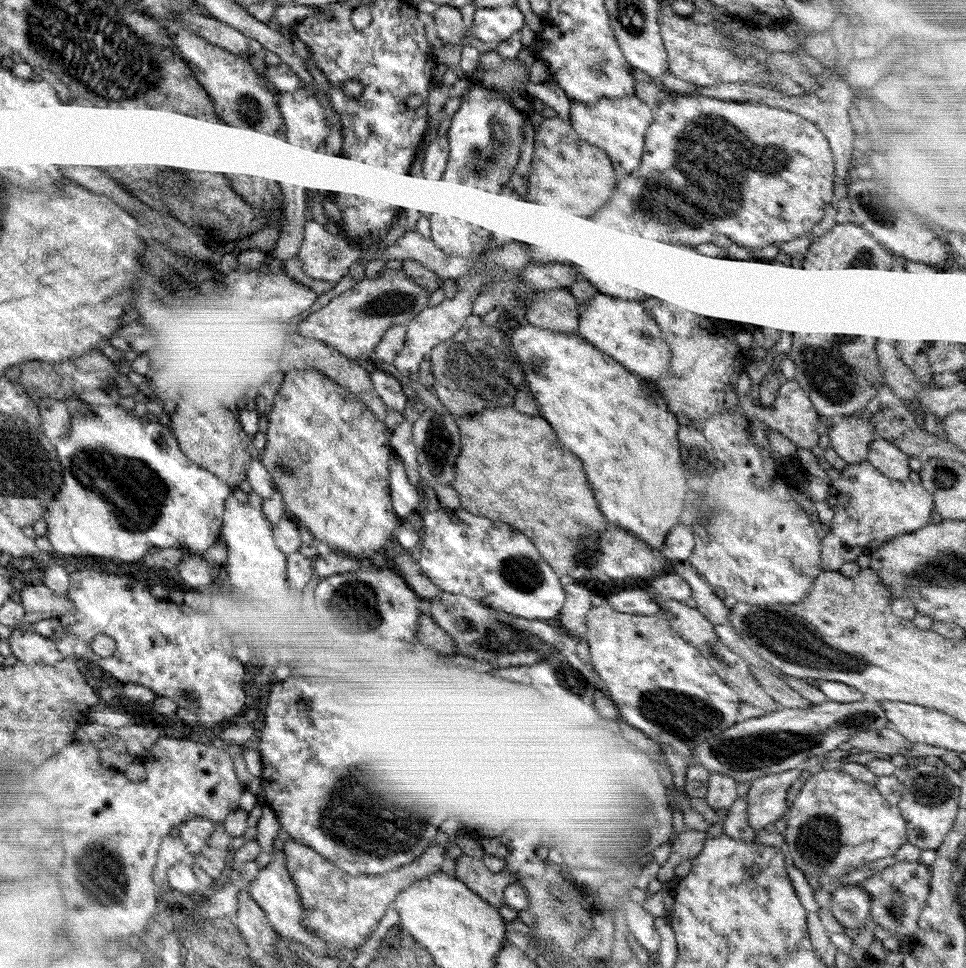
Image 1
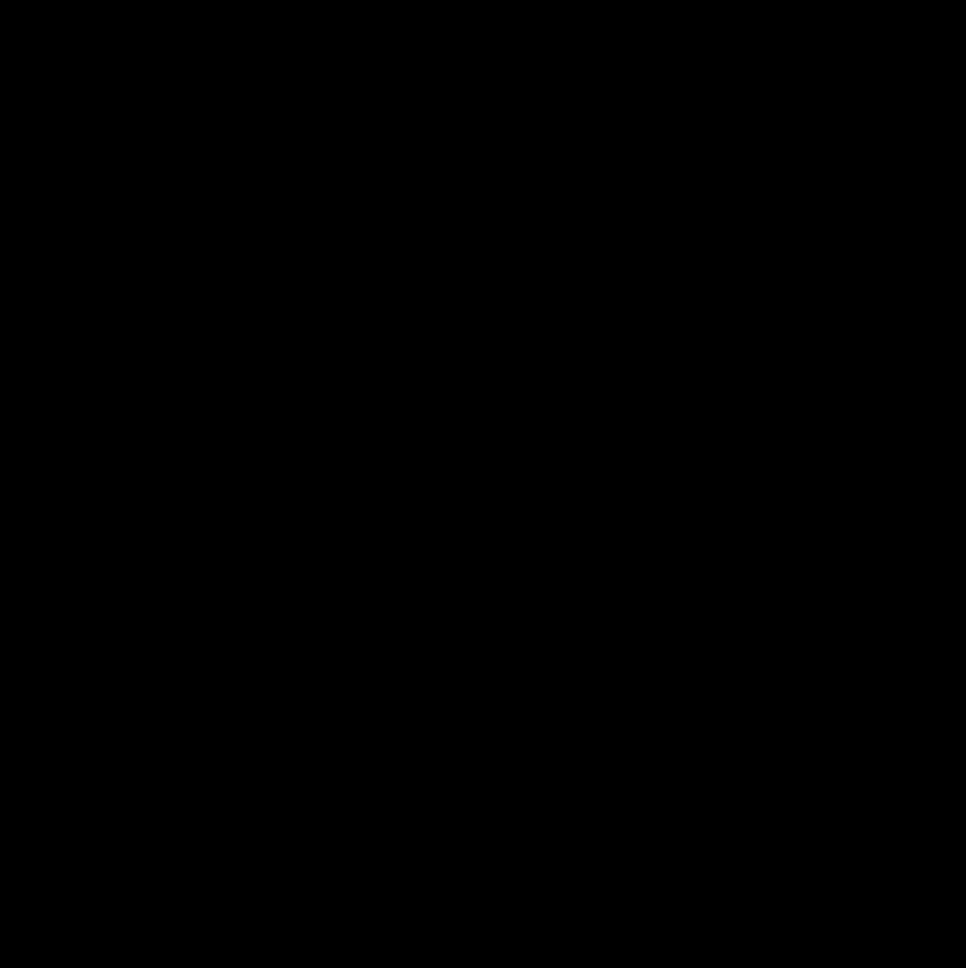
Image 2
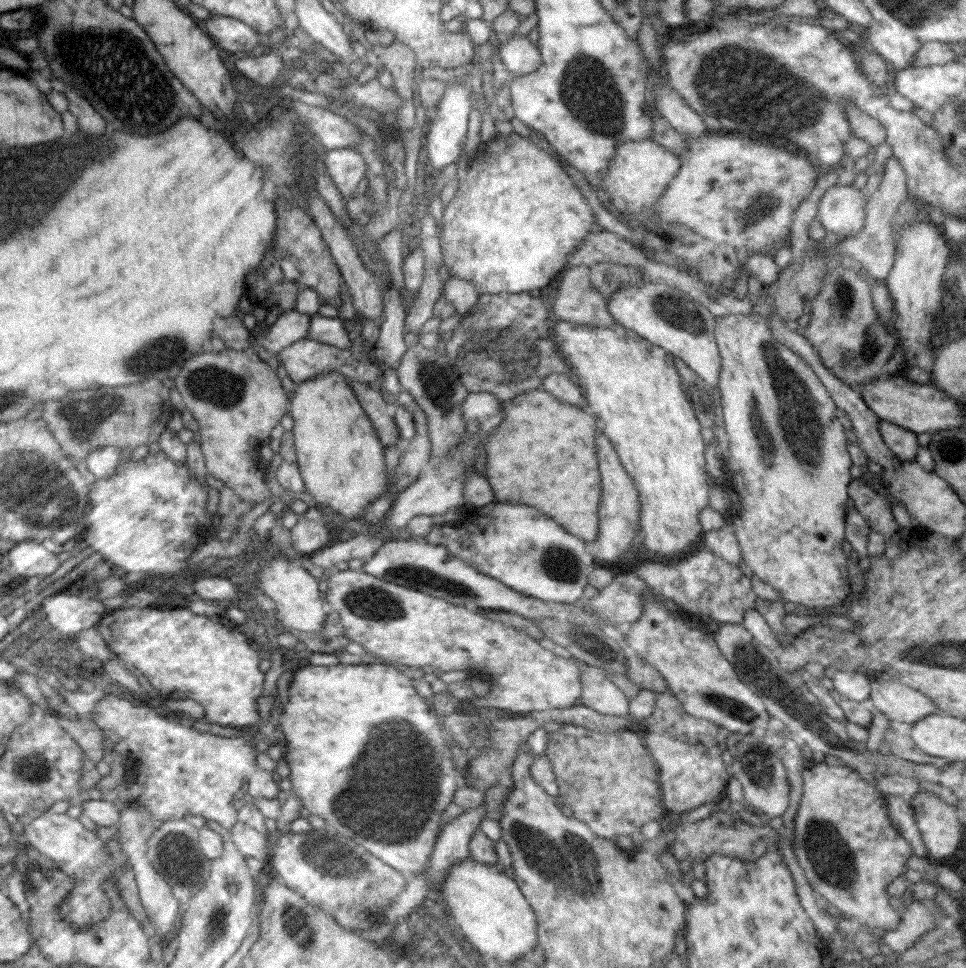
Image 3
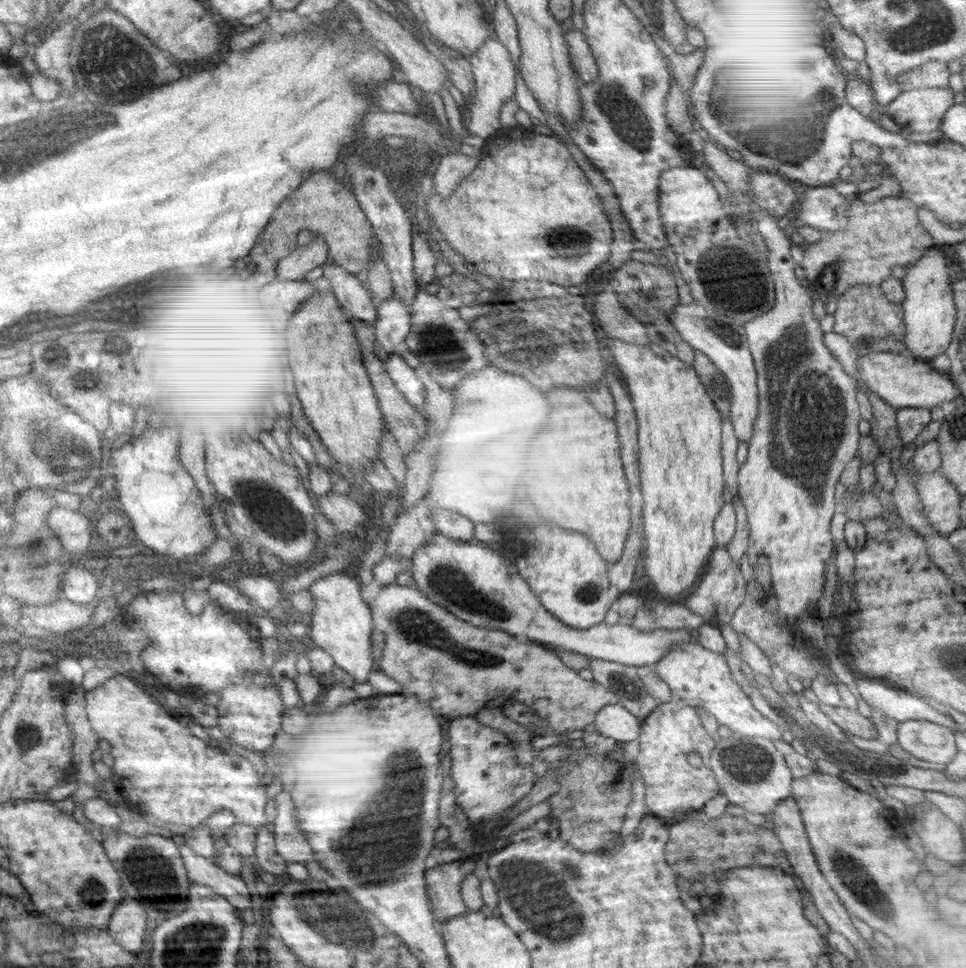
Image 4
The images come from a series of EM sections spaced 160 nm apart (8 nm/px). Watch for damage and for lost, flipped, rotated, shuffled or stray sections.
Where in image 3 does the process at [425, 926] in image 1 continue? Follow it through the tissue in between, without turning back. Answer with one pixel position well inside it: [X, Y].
[490, 912]

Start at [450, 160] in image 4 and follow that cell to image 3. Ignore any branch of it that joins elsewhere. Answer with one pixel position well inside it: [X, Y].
[422, 310]

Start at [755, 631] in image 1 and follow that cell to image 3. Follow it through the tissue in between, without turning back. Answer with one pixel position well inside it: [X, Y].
[924, 624]

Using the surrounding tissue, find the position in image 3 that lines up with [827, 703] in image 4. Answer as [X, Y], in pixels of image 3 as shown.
[850, 702]

